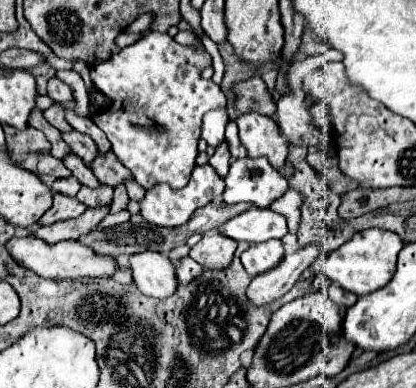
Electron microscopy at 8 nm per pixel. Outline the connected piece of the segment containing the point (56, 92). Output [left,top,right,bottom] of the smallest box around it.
[48,79,74,103]

